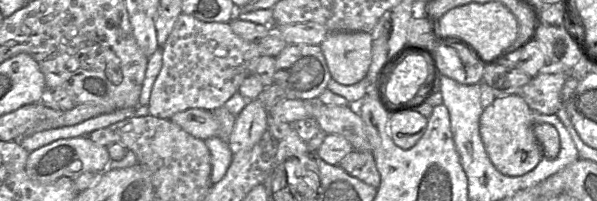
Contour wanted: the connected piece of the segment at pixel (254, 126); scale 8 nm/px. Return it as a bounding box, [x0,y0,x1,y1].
[228,100,268,154]

